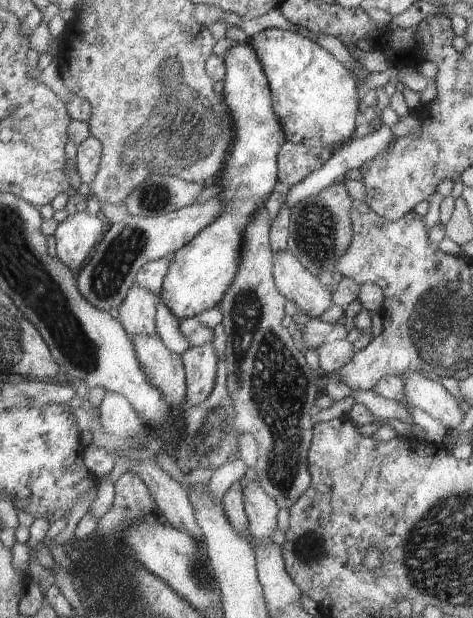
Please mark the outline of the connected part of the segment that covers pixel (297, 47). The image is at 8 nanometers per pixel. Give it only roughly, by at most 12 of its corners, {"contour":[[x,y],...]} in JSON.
{"contour":[[267,29],[287,141],[337,148],[362,121],[358,80],[317,41]]}

